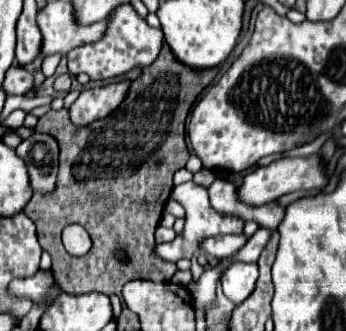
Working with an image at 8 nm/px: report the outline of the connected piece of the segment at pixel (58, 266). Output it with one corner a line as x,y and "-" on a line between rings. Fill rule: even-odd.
164,45
158,59
148,69
142,71
142,77
138,77
138,79
144,79
144,83
136,83
136,81
130,83
130,91
126,93
126,99
112,115
84,127
76,127
70,121
68,109
50,111
38,119
36,131
50,133
60,143
62,171
58,173
54,191
34,193
24,213
36,223
40,245
52,257
54,279
66,293
80,295
80,293
96,291
96,293
120,297
124,283
132,279
140,279
140,277
148,277
154,281
172,279
172,275
176,273
176,265
156,255
154,231
160,223
160,215
174,187
172,175
178,169
182,169
190,157
186,149
186,141
184,141
184,133
186,133
184,123
186,123
188,111
192,103
198,99
198,95
214,81
218,71
220,69
190,71
188,67
178,63
172,57
168,45
-
70,223
82,225
92,239
92,249
84,257
72,257
62,245
60,231

